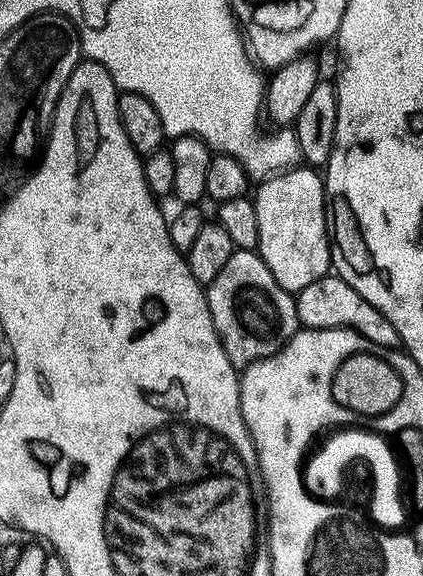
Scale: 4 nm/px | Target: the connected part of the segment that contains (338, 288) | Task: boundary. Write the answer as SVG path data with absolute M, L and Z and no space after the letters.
M329 273L295 296L294 315L299 326L304 329L350 330L366 337L366 341L391 351L401 346L398 329L394 329L394 325L390 325L390 321L386 321L379 309L370 305L362 293L358 293L358 289L346 285L346 281L335 273Z

